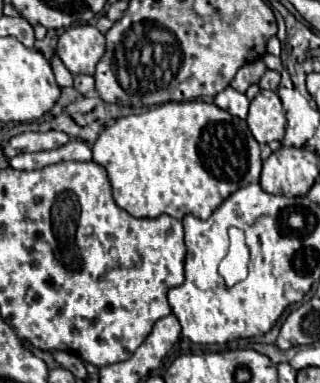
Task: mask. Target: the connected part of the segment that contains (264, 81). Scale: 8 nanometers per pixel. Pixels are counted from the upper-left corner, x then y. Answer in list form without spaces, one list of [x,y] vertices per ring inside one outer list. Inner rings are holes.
[[[266,71],[266,73],[262,75],[262,79],[260,79],[258,85],[260,85],[260,89],[276,91],[278,83],[280,83],[280,73],[278,73],[278,71]]]

